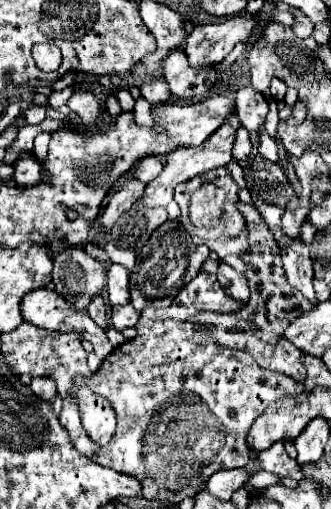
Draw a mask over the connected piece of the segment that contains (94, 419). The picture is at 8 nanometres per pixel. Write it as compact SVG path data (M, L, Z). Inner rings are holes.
M88 385L76 387L74 401L78 405L82 427L86 429L88 437L98 445L106 445L116 429L116 411L112 409L110 401L92 393Z

